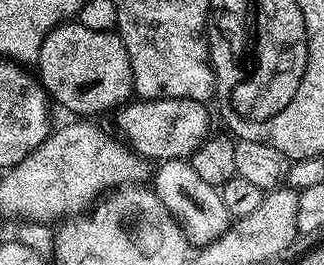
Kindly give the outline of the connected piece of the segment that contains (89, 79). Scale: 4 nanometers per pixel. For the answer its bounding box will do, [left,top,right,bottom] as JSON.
[37,21,135,117]

